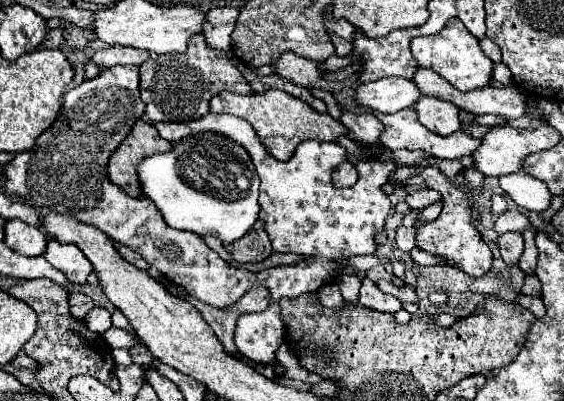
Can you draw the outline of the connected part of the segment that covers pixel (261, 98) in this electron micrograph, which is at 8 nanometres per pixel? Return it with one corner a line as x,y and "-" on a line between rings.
268,90
264,94
248,94
248,96
222,92
210,100
210,112
218,112
218,114
228,112
228,114
248,120
276,160
290,160
296,146
304,140
336,142
340,136
350,134
350,130
342,122
330,118
328,114
316,112
306,102
286,94
282,90

